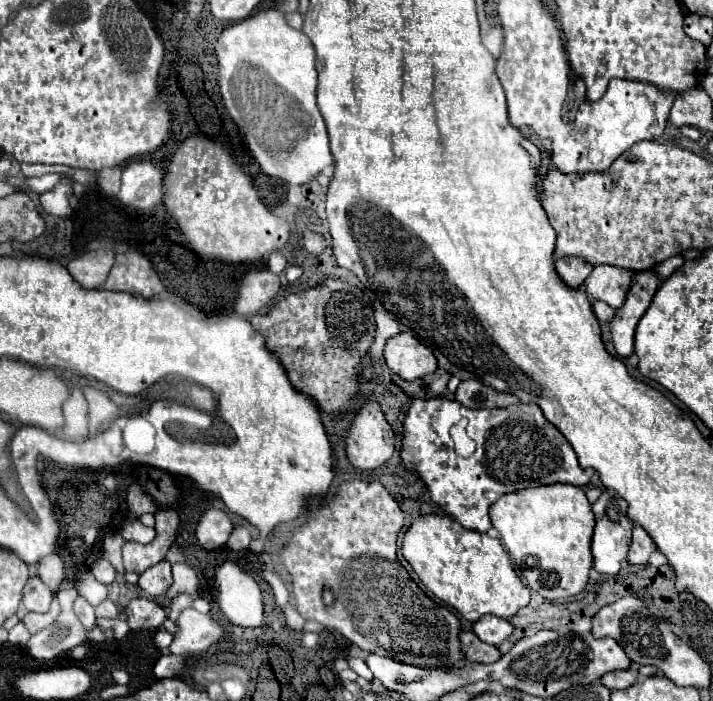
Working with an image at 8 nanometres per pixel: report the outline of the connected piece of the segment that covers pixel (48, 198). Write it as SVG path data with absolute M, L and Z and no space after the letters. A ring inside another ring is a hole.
M58 184L54 190L44 192L40 196L40 204L46 214L50 214L54 218L68 218L72 214L70 204L68 204L70 196L72 196L72 186Z

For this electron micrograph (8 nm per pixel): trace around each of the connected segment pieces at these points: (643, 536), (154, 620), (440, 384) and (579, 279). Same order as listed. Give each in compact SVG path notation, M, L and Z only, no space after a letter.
M636 526L634 534L632 534L632 546L628 552L628 562L630 564L646 564L654 550L656 550L656 544L648 536L648 532L642 526Z
M134 598L126 606L128 614L128 626L132 632L140 630L156 630L166 622L166 612L164 608L148 598Z
M444 373L430 384L430 390L432 390L432 394L434 394L434 396L444 396L444 394L448 392L446 384L448 384L449 378L450 375L448 373Z
M566 256L566 258L558 258L558 260L556 260L556 270L558 270L560 278L562 278L568 286L578 288L578 286L588 278L588 274L592 272L592 266L590 266L584 258Z

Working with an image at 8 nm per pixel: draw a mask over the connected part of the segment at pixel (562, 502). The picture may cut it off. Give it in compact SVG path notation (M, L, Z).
M552 484L504 494L492 504L490 520L500 532L500 540L522 578L540 596L546 600L560 600L586 588L592 568L590 538L594 532L594 514L582 488Z

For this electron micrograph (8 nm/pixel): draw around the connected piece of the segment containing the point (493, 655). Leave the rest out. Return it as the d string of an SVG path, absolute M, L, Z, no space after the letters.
M472 630L470 632L462 632L460 640L462 640L462 648L464 648L464 654L466 654L466 660L470 660L470 662L490 664L490 662L500 660L500 656L502 656L502 652L496 646L482 642Z

